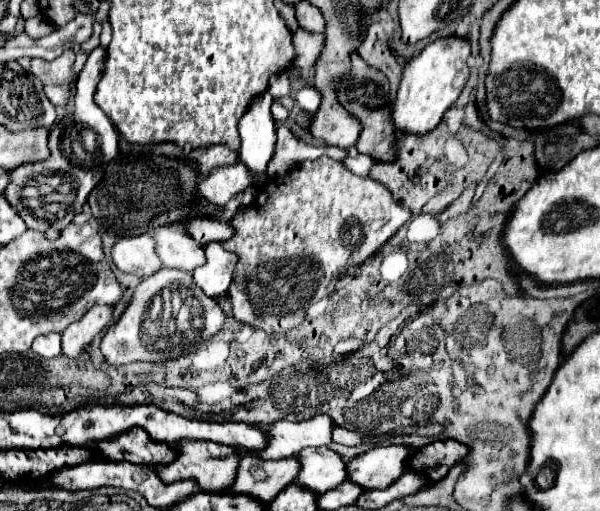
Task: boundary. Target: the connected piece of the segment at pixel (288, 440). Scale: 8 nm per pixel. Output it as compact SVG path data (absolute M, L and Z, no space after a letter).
M314 416L300 422L274 422L268 426L268 446L256 452L260 458L290 458L302 448L328 446L334 422L330 416Z

